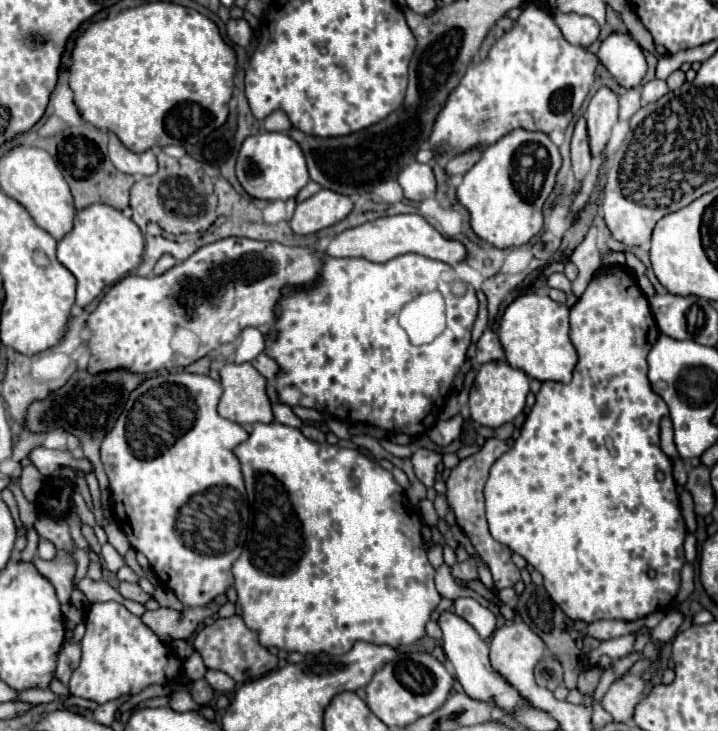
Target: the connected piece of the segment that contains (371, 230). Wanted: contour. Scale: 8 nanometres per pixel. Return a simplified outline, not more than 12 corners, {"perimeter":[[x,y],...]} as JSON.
{"perimeter":[[422,215],[368,221],[336,235],[328,257],[384,263],[418,253],[448,265],[466,257]]}

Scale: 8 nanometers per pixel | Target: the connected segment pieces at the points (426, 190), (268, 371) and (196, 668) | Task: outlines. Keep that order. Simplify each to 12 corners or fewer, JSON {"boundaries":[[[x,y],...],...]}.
{"boundaries":[[[416,161],[400,171],[404,197],[414,203],[434,197],[432,167]],[[266,353],[252,361],[266,379],[278,373],[276,361]],[[200,655],[184,661],[182,675],[190,681],[202,679],[206,673]]]}

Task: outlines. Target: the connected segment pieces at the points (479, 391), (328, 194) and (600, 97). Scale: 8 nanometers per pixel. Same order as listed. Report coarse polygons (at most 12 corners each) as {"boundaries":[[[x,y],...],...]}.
{"boundaries":[[[484,363],[472,383],[470,417],[486,427],[514,421],[528,375]],[[330,189],[296,205],[290,227],[310,235],[342,221],[354,203]],[[606,87],[584,117],[592,157],[600,157],[618,119],[618,95]]]}

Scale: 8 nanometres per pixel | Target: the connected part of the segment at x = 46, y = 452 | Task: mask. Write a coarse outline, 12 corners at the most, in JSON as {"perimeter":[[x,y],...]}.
{"perimeter":[[34,447],[30,463],[52,475],[60,467],[92,469],[86,457],[76,459],[70,451]]}

